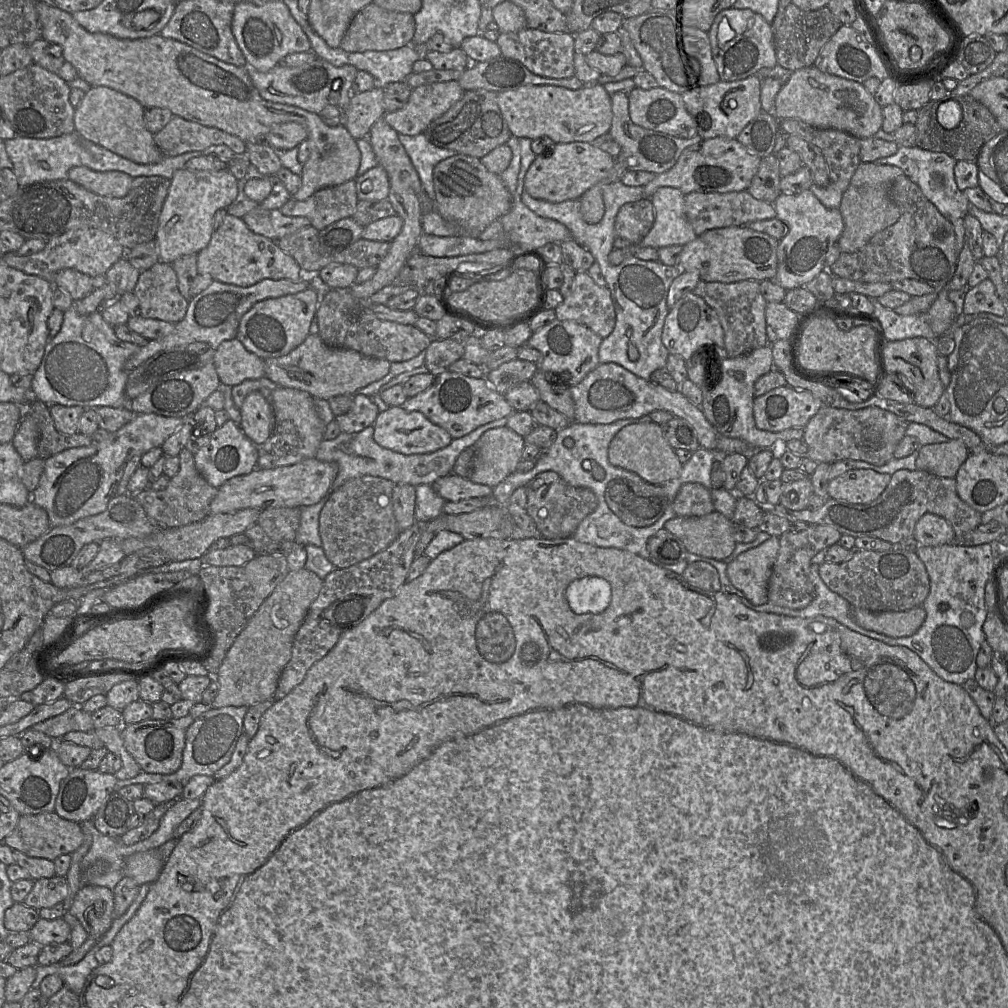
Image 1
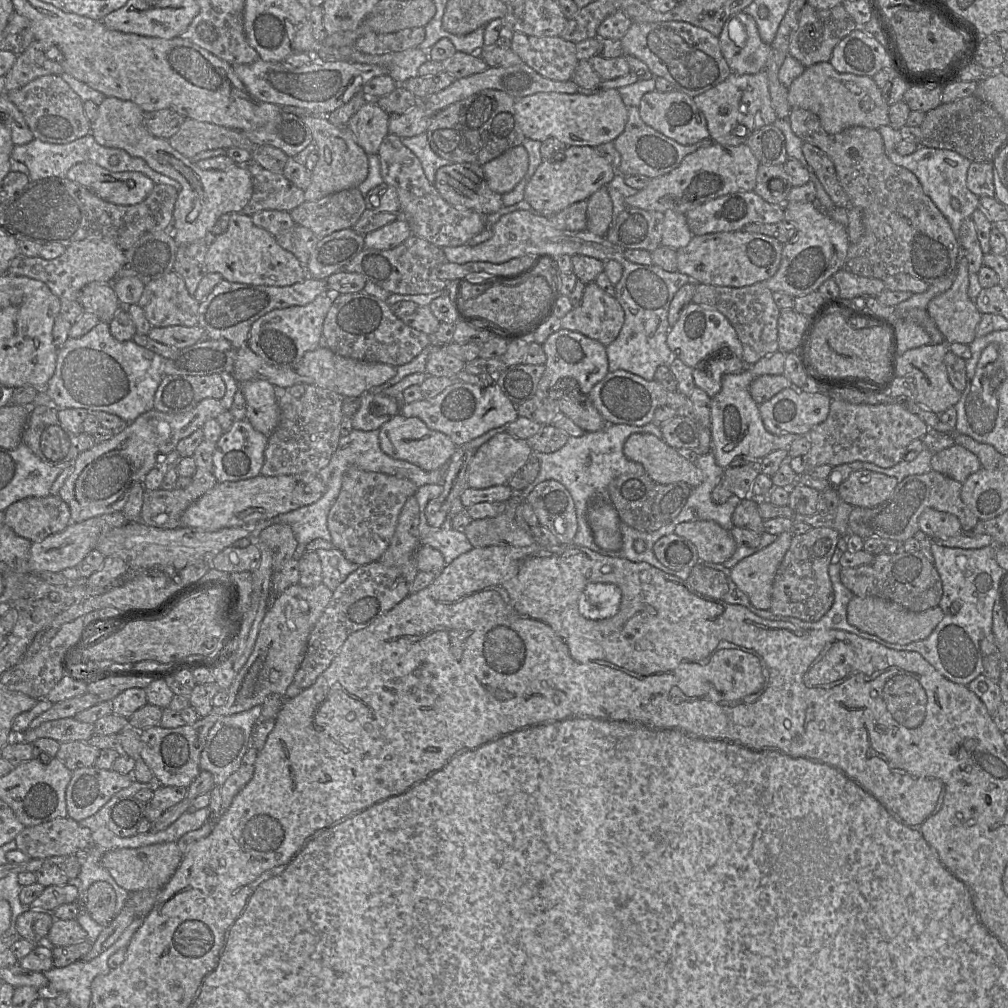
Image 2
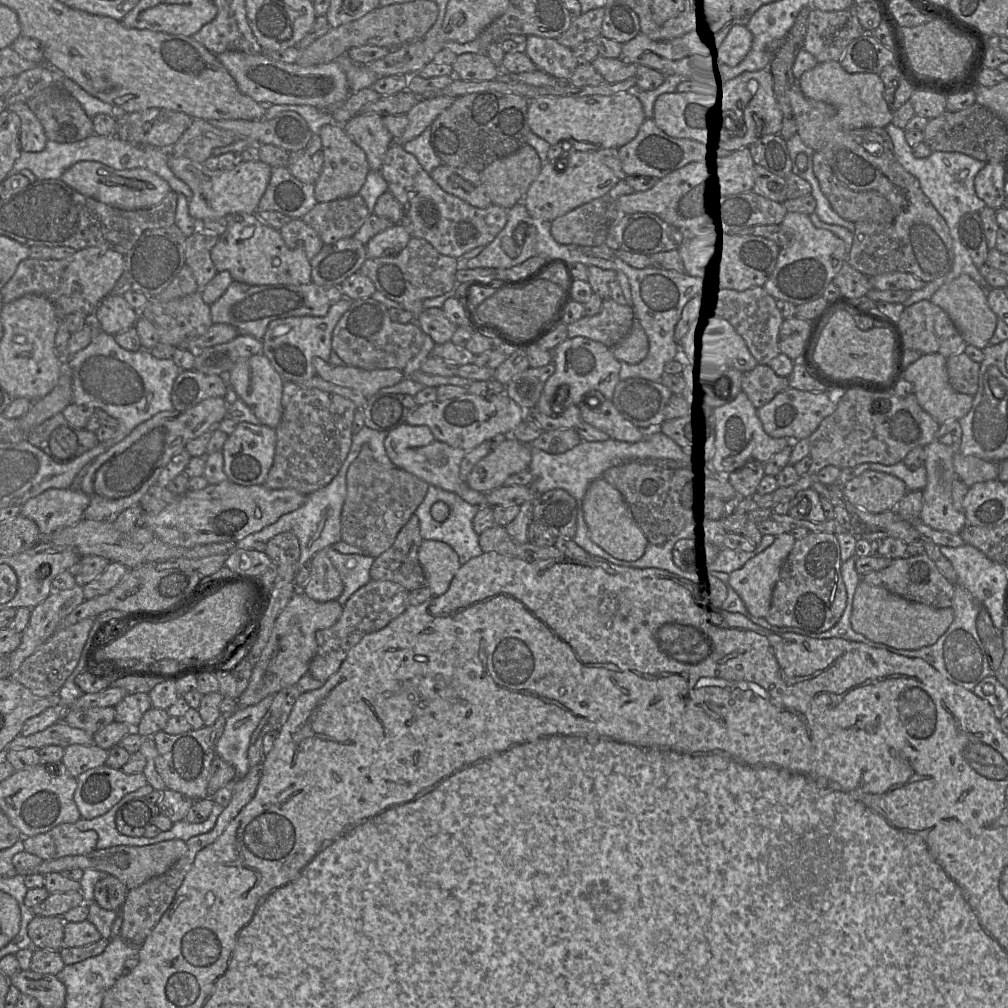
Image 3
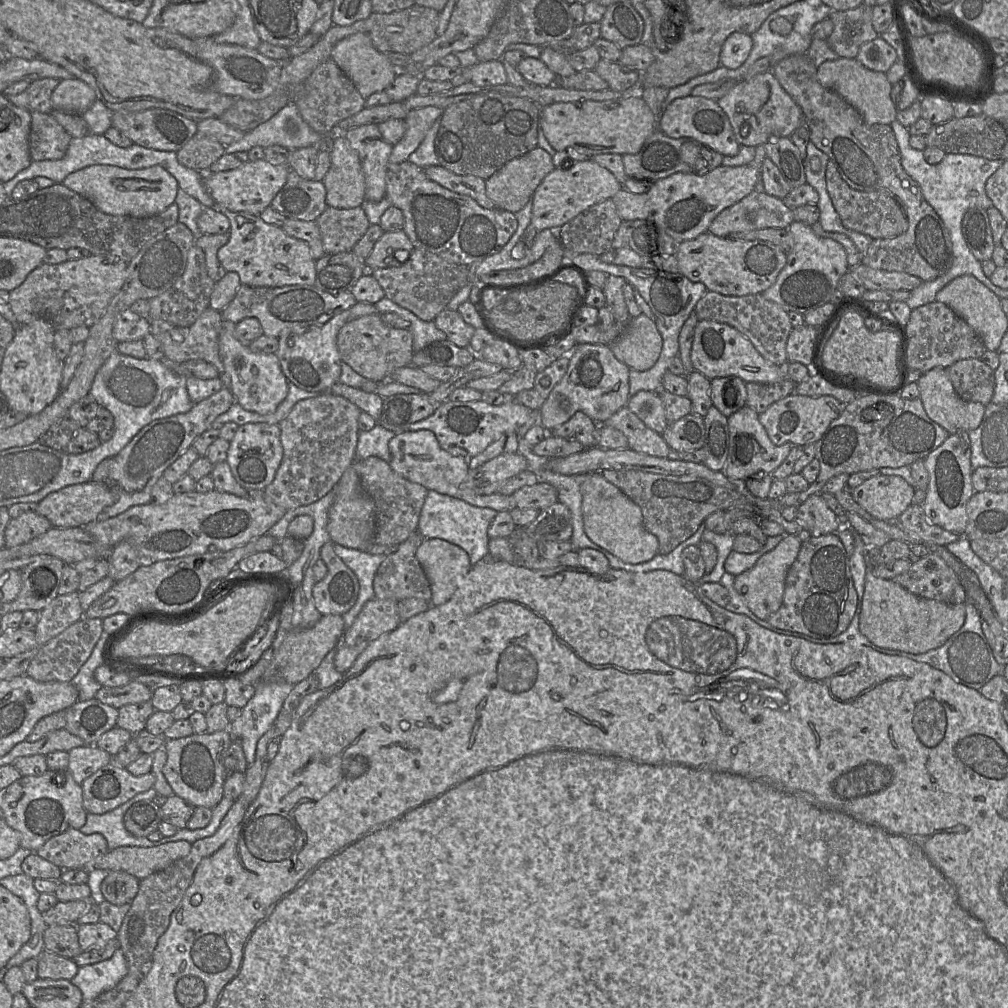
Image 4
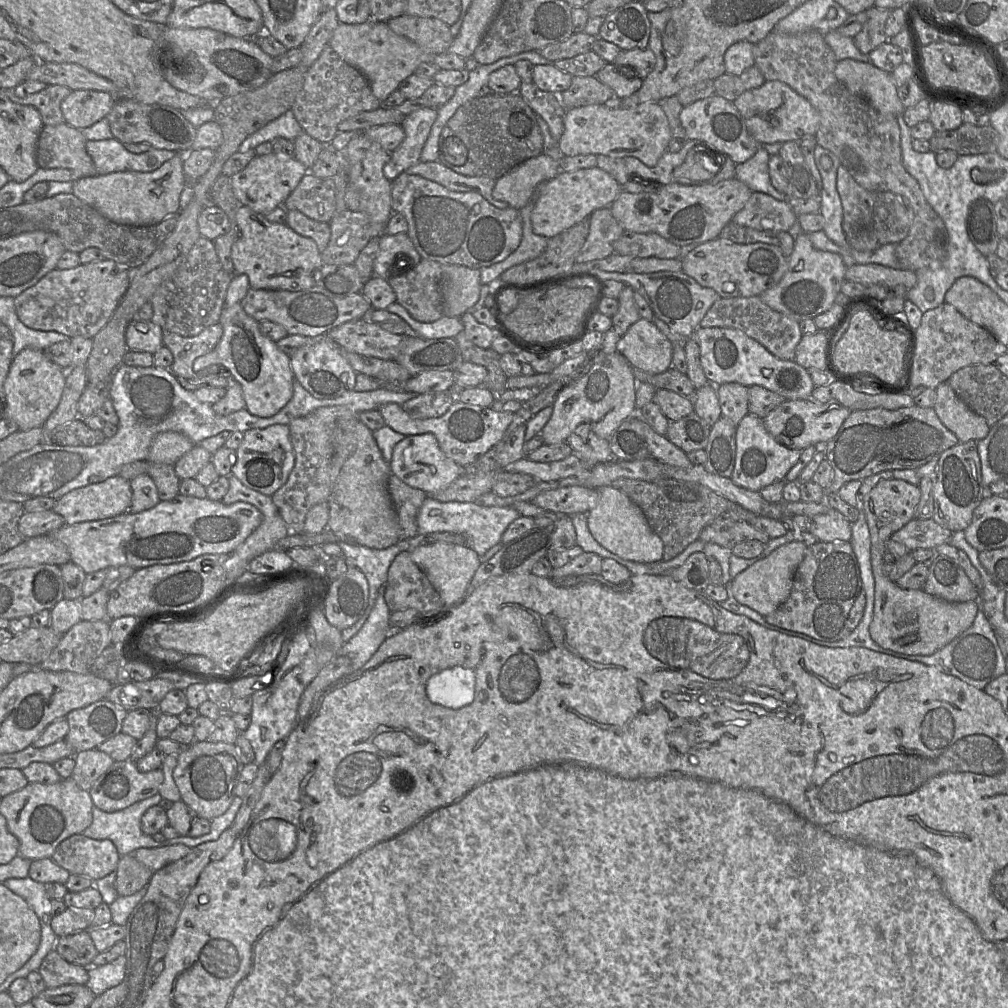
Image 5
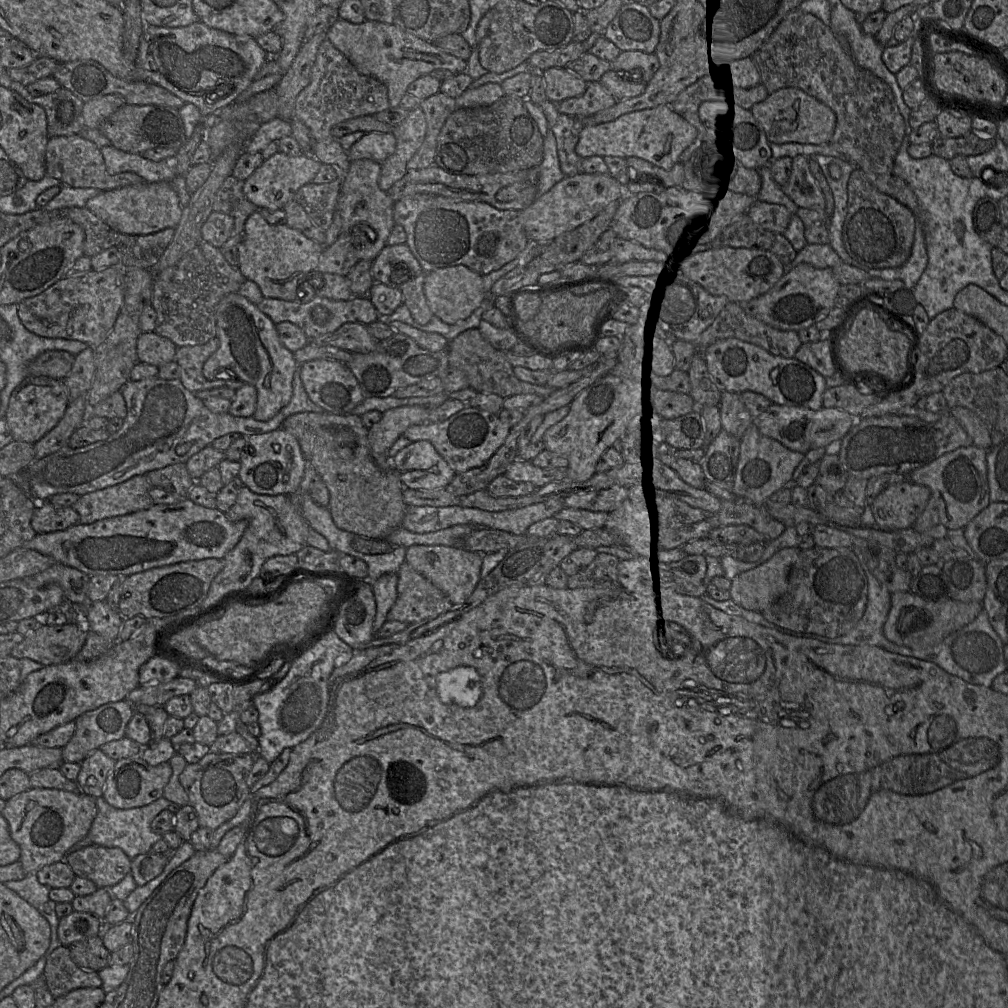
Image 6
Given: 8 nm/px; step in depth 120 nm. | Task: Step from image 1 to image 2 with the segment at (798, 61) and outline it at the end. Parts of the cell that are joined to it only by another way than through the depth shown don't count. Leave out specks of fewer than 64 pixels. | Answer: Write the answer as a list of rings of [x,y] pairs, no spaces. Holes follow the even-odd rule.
[[[806,3],[800,12],[798,27],[790,38],[789,55],[805,67],[829,62],[835,46],[857,27],[857,23],[842,4],[831,9],[817,9]]]

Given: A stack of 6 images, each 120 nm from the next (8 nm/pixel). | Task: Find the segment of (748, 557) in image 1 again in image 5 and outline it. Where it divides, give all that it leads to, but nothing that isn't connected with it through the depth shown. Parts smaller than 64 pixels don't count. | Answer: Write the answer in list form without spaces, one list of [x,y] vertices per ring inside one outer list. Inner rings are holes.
[[[794,540],[775,549],[769,556],[756,562],[746,570],[738,574],[731,581],[731,588],[736,600],[747,606],[763,617],[774,612],[789,597],[794,574],[802,562],[807,546],[798,540]]]

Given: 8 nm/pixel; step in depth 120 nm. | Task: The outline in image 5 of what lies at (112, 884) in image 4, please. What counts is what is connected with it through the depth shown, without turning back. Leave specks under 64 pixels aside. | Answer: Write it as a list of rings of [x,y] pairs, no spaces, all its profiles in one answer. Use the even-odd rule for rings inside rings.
[[[131,855],[120,857],[115,870],[114,887],[119,896],[130,896],[147,886],[153,871]]]

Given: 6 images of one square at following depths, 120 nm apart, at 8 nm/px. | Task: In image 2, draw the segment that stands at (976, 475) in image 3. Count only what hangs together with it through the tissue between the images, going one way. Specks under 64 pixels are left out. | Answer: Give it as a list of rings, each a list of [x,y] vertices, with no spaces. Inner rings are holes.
[[[954,444],[933,454],[931,468],[963,484],[971,474],[981,469],[982,465],[973,453]]]

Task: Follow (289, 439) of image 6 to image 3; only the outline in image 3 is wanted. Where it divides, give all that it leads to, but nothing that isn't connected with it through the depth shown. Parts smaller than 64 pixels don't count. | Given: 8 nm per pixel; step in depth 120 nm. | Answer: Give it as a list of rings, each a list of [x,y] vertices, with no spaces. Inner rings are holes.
[[[240,422],[222,449],[228,480],[243,486],[263,485],[272,467],[277,442],[276,430],[262,424]]]

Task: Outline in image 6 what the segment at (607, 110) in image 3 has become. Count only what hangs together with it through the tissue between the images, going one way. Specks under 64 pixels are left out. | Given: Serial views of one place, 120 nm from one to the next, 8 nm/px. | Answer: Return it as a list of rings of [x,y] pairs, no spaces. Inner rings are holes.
[[[669,105],[639,110],[621,115],[617,119],[590,126],[584,126],[579,133],[576,153],[581,158],[601,157],[637,157],[662,169],[671,169],[681,154],[696,139],[697,130]]]

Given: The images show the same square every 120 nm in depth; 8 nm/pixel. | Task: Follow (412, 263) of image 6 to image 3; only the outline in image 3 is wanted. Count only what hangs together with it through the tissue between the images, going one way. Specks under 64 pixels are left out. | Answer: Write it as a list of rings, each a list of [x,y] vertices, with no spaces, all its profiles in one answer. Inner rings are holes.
[[[401,223],[393,224],[369,240],[366,244],[367,258],[396,255],[410,239],[411,235]]]

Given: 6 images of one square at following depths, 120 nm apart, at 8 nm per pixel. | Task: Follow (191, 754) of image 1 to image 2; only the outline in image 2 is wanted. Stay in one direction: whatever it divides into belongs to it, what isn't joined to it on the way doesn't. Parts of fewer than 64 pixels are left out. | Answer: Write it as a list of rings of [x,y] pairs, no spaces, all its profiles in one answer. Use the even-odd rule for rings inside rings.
[[[257,705],[249,710],[221,716],[214,723],[204,738],[200,750],[199,767],[213,775],[215,786],[222,786],[226,779],[238,769],[248,748],[253,747],[251,742],[252,728],[261,714],[262,706]]]

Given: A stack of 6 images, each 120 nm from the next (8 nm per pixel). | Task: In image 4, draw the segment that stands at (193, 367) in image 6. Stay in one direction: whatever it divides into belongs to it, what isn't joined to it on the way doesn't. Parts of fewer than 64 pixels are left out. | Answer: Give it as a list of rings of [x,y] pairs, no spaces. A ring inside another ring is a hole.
[[[209,307],[189,327],[174,326],[159,319],[151,320],[150,332],[161,342],[165,357],[168,359],[178,363],[189,360],[204,360],[212,364],[221,375],[226,372],[219,355],[219,335],[223,320],[220,312]]]

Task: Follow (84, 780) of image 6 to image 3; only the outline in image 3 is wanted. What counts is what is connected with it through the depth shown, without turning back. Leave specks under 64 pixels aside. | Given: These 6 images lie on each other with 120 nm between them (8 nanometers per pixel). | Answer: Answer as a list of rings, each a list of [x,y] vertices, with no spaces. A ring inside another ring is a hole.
[[[73,744],[64,748],[62,763],[70,774],[77,778],[81,773],[104,765],[108,757],[108,751],[96,744]]]

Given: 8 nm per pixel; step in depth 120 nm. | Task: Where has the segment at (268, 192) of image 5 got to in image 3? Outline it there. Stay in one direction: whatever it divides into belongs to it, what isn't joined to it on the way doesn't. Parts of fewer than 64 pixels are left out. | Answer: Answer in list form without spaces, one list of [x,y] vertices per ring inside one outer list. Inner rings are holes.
[[[170,149],[168,166],[177,178],[190,187],[193,195],[188,202],[189,214],[198,222],[219,219],[231,213],[255,214],[272,170],[260,160],[243,161],[233,168],[210,170],[202,163],[170,154]]]

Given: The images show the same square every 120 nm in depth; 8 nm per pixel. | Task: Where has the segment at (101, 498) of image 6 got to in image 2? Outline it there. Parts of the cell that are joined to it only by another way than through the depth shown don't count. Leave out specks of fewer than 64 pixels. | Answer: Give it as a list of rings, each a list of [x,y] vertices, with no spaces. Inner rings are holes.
[[[59,496],[28,497],[4,510],[4,524],[33,542],[63,531],[71,524],[69,506]]]

